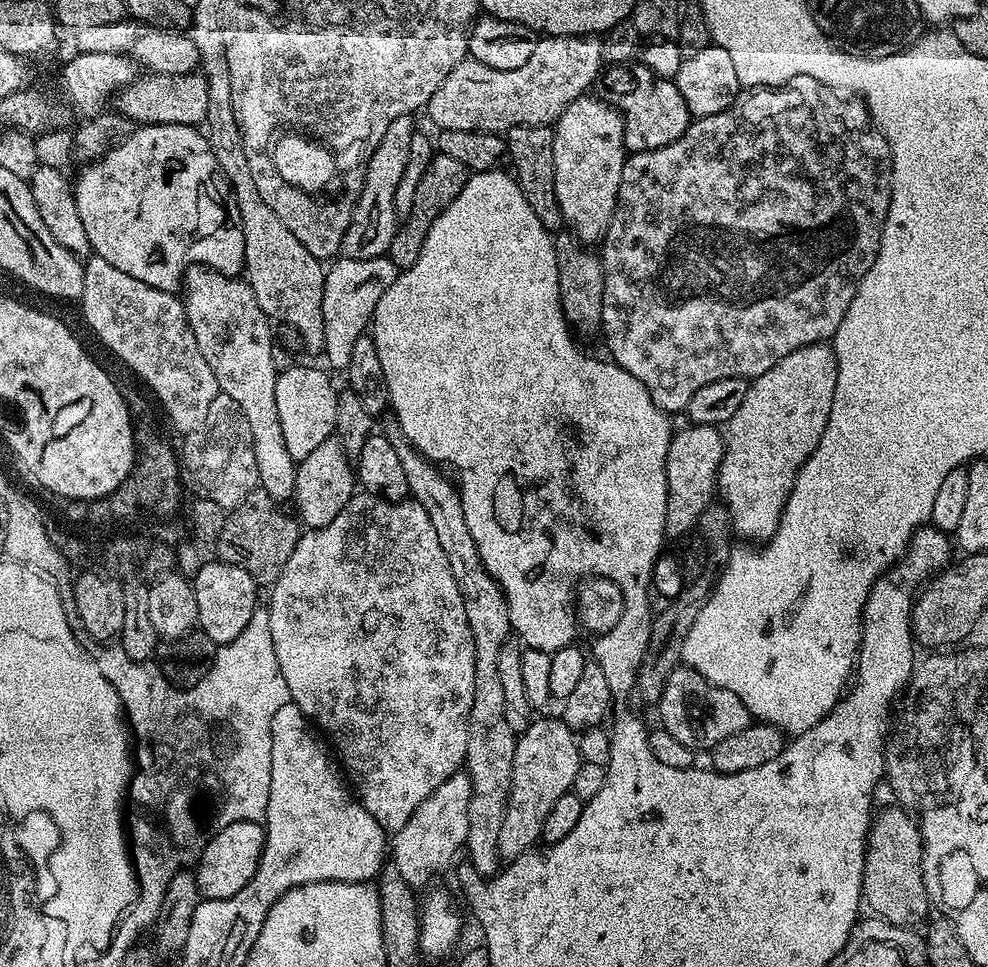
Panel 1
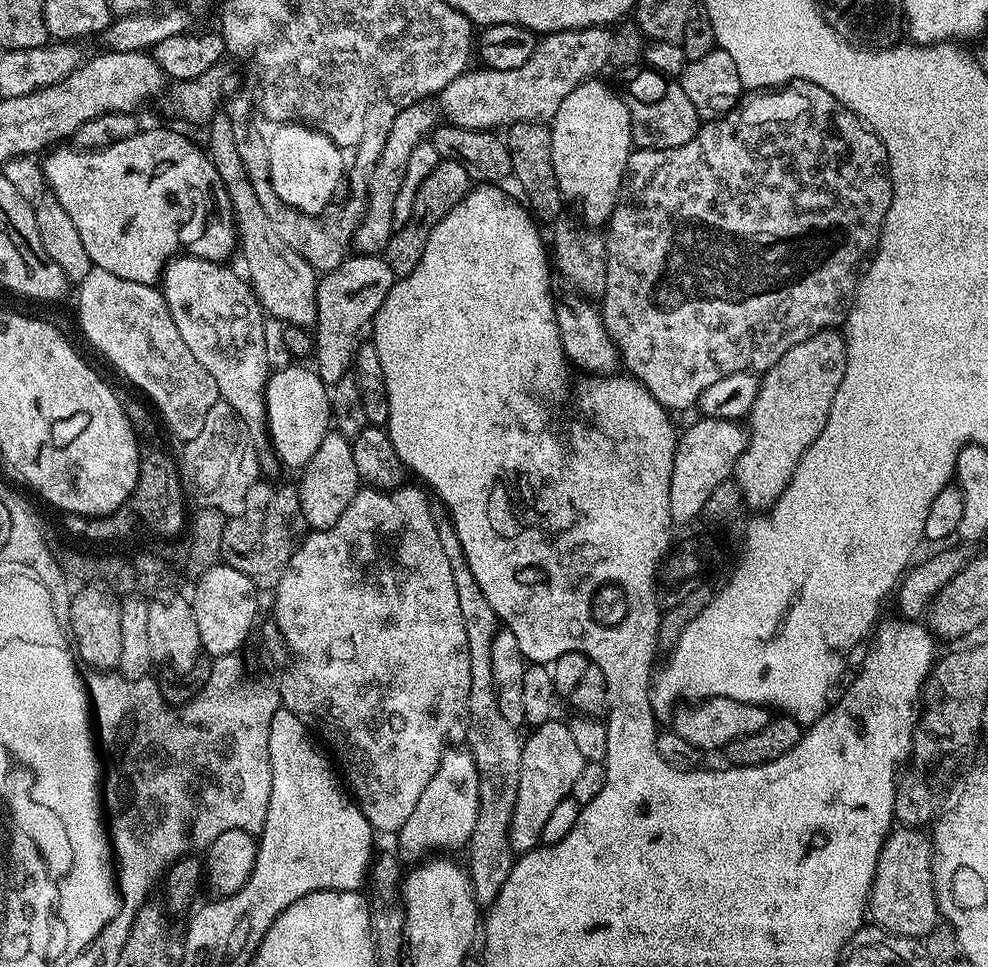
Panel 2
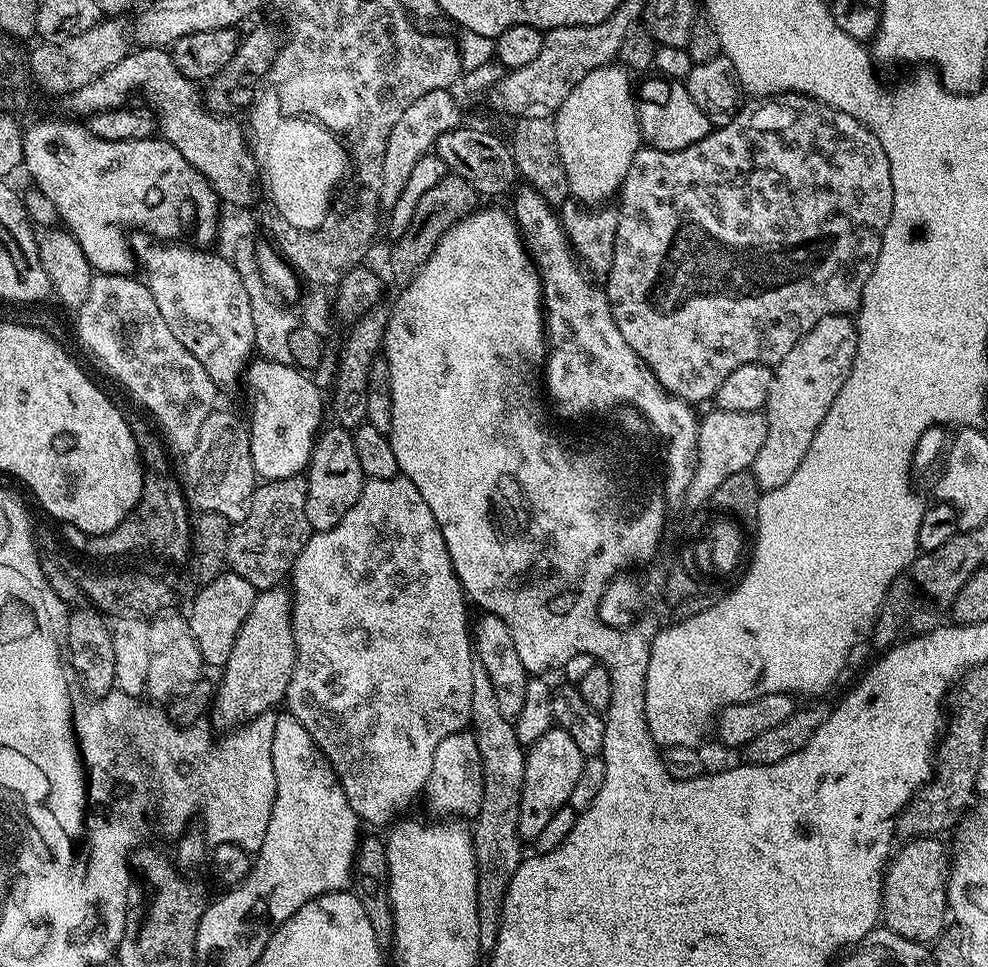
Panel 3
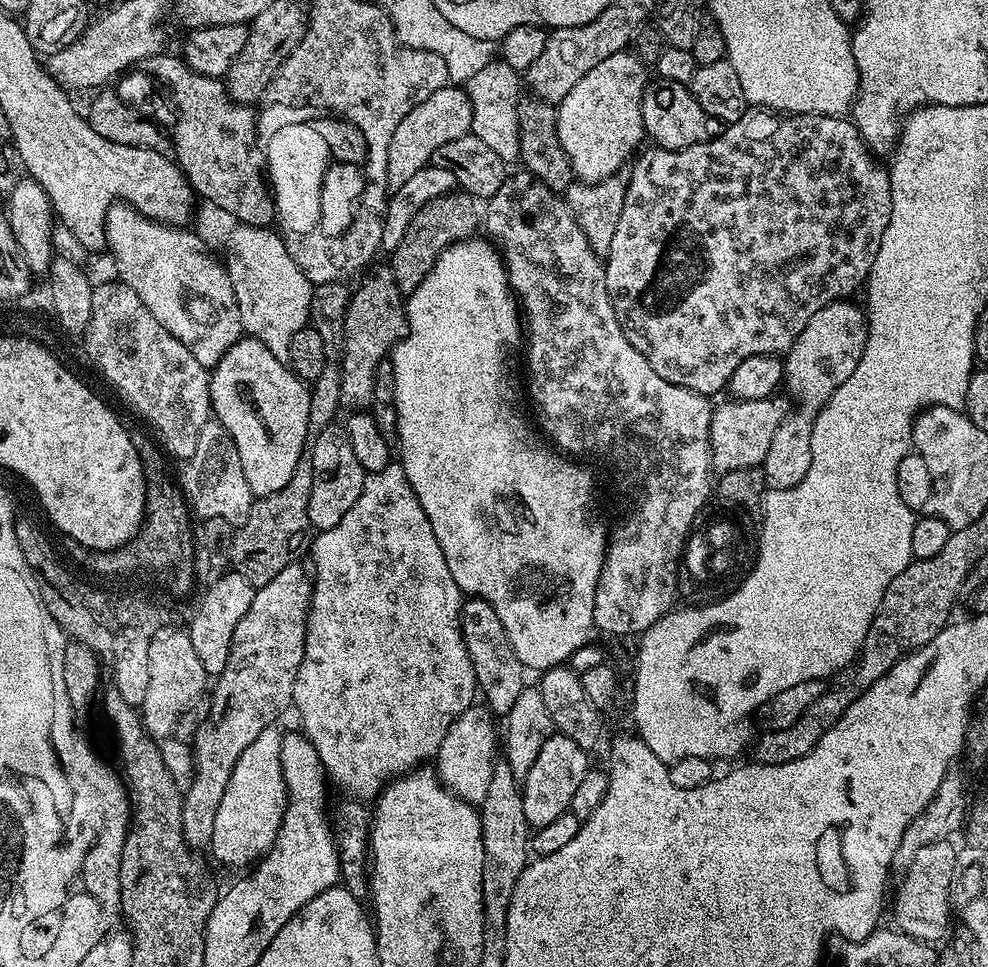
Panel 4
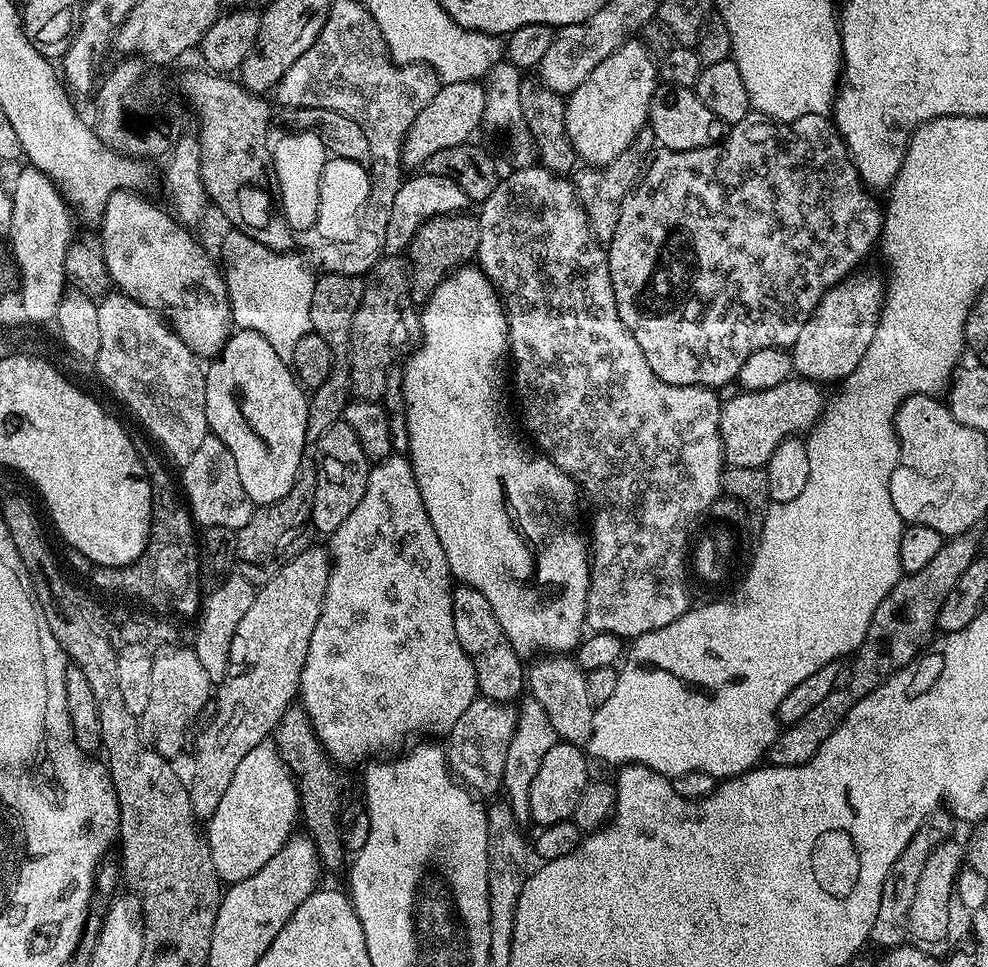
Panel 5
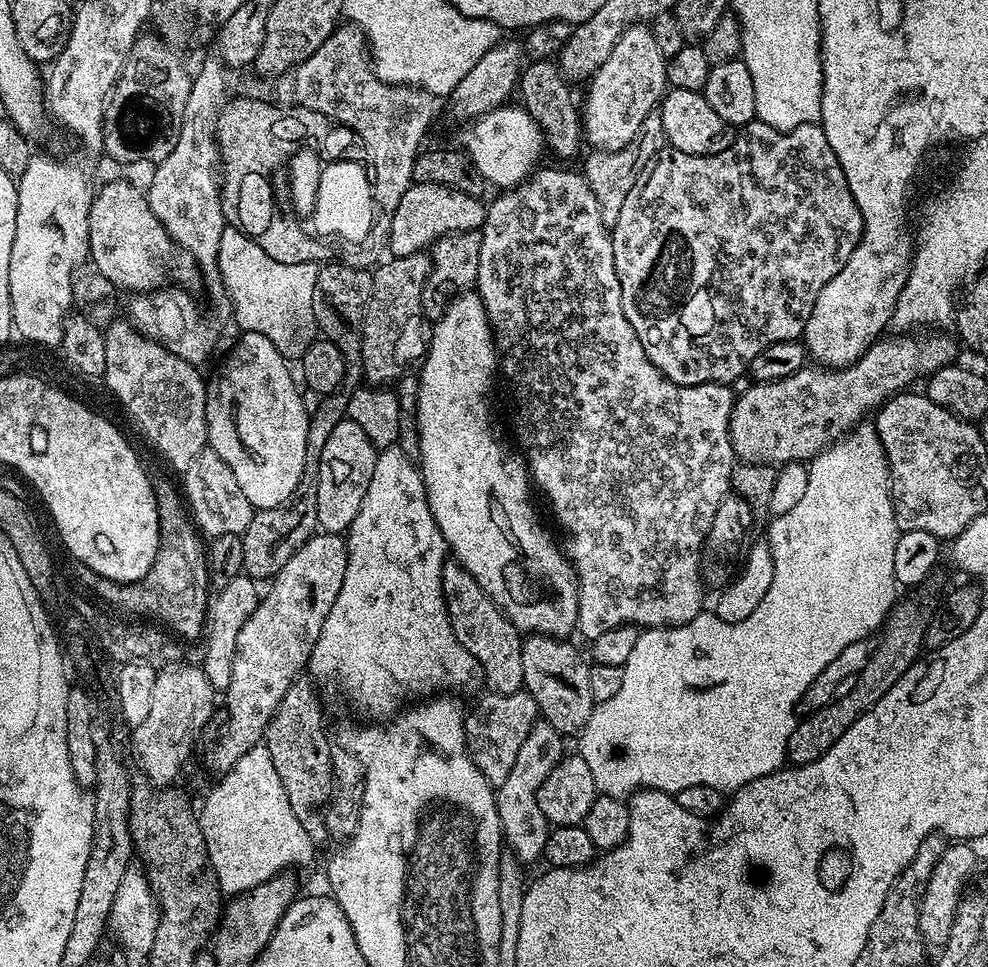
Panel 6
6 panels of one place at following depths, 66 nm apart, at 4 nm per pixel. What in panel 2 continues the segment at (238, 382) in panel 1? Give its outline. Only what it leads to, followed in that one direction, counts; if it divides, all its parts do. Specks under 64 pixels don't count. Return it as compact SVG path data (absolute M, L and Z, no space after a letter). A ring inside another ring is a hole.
M182 254L173 257L160 280L160 288L164 293L170 314L174 318L174 326L178 326L178 334L182 334L182 342L190 346L190 354L206 366L206 374L214 378L220 395L234 406L238 418L246 422L250 430L250 438L254 442L254 450L260 458L260 471L265 477L276 476L282 472L282 465L276 458L276 453L270 447L268 439L268 419L266 418L266 402L264 387L268 384L270 365L266 358L266 338L264 337L265 313L262 311L252 285L243 275L240 276L227 263L218 260L207 260L197 256Z

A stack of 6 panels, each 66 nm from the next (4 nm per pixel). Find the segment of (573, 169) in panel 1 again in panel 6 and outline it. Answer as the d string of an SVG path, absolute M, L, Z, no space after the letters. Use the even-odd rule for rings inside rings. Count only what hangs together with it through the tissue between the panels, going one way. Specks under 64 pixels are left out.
M641 22L631 24L614 42L614 50L610 50L610 58L598 66L598 70L587 81L588 93L582 96L582 136L592 143L596 150L613 152L634 134L638 134L638 126L642 121L657 111L658 105L668 91L666 66L668 61L658 50L658 41L654 39L651 27Z

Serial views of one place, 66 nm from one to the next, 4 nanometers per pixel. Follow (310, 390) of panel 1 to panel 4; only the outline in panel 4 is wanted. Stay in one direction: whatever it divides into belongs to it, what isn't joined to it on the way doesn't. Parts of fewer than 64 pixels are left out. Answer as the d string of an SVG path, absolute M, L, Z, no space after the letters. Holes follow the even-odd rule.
M244 334L211 369L208 389L211 415L226 426L230 438L234 438L238 458L242 458L242 474L246 474L246 482L250 482L253 497L282 490L282 486L290 482L309 443L309 385L295 376L285 361L274 358L262 342Z

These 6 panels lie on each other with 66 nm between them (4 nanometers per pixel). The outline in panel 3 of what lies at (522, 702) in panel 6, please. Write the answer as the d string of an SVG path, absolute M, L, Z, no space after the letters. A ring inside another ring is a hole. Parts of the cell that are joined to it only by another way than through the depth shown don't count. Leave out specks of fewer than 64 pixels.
M465 730L442 738L442 742L438 742L438 750L434 750L434 766L430 766L430 778L422 793L423 799L428 799L437 817L475 818L482 806L483 793L482 758L475 735Z

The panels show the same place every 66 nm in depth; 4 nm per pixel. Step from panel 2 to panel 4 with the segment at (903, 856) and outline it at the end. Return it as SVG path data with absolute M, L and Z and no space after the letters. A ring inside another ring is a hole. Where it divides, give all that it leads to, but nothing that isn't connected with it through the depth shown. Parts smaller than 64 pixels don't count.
M948 840L930 842L930 846L922 846L918 854L914 857L914 862L902 874L904 880L900 884L900 889L896 892L896 924L899 931L905 932L910 938L925 942L937 942L945 939L944 931L948 928L948 899L952 896L952 879L958 874L956 865L957 845Z

